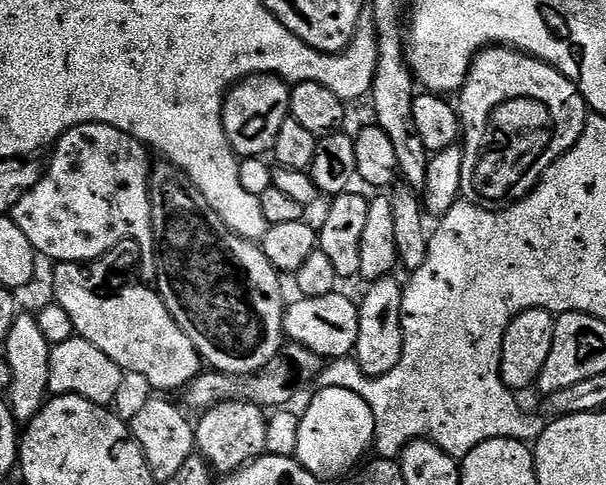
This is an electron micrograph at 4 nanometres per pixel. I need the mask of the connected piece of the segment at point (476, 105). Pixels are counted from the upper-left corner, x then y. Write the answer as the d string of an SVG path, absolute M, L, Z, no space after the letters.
M493 46L476 53L458 93L462 129L462 186L460 194L479 208L503 210L531 194L544 171L580 140L590 109L582 94L556 68L515 48Z

